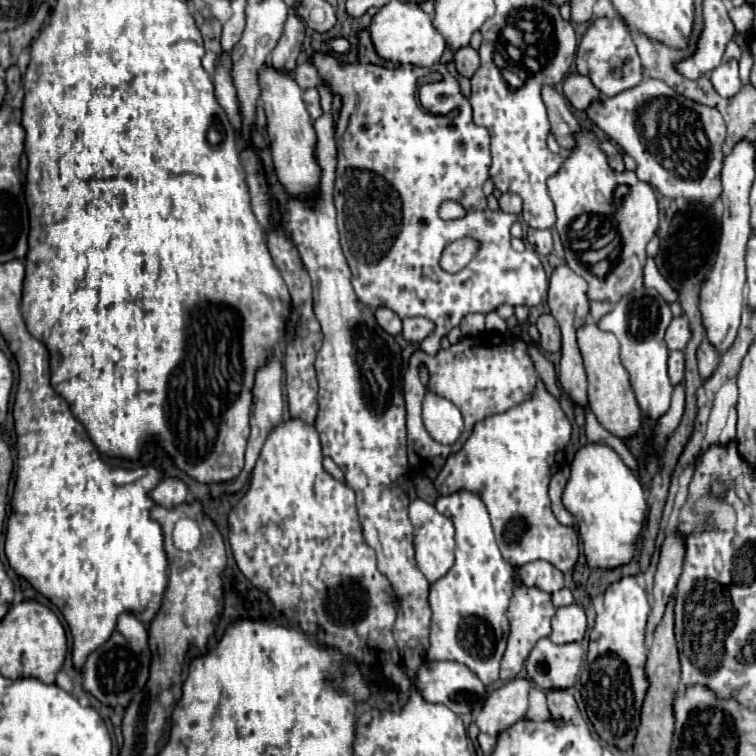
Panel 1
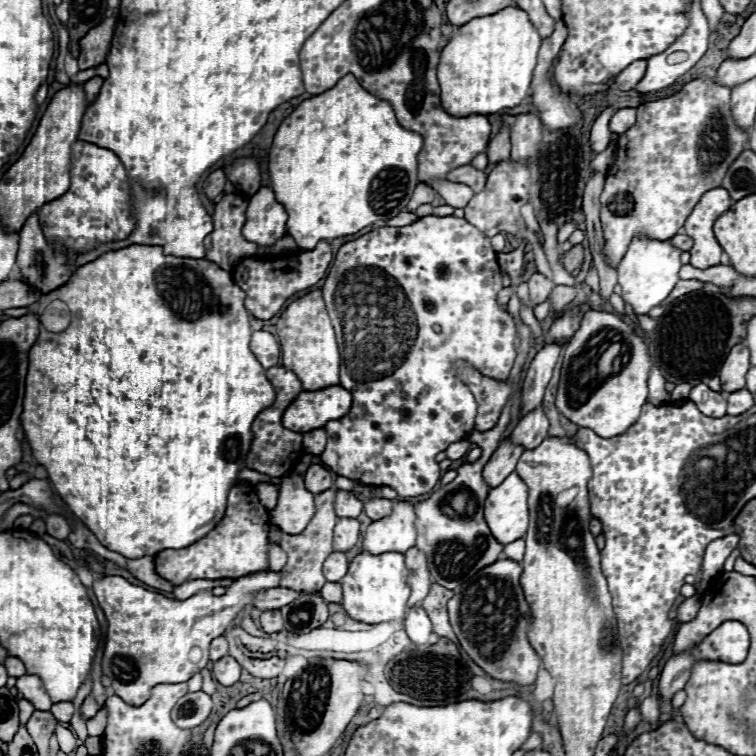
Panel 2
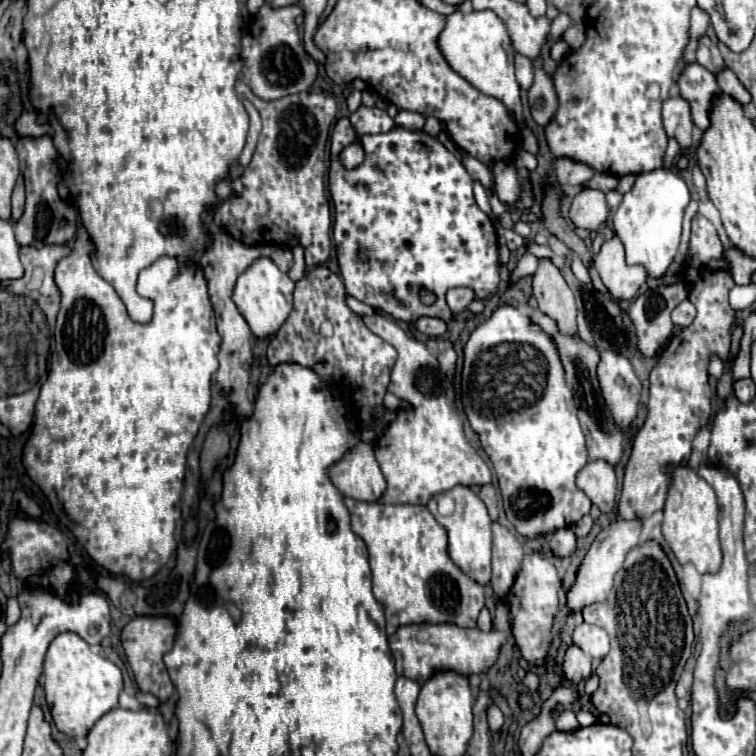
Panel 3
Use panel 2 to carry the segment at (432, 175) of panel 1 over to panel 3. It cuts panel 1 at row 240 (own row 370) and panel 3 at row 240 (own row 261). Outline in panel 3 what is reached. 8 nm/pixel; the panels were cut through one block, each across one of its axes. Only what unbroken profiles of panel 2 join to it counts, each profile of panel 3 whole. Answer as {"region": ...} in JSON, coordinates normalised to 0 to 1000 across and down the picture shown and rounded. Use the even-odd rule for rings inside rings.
{"region":[[[460,156],[444,161],[437,190],[434,251],[444,272],[442,323],[450,362],[458,370],[458,386],[463,392],[521,418],[524,423],[548,426],[558,418],[577,418],[594,427],[599,415],[589,396],[593,381],[619,378],[638,397],[656,386],[661,373],[656,302],[651,291],[632,278],[624,257],[624,235],[598,201],[569,177],[534,169],[474,183]],[[463,190],[476,190],[484,201],[481,214],[466,225],[455,222],[450,212],[450,201]],[[553,381],[571,384],[577,399],[561,405],[553,397]]]}

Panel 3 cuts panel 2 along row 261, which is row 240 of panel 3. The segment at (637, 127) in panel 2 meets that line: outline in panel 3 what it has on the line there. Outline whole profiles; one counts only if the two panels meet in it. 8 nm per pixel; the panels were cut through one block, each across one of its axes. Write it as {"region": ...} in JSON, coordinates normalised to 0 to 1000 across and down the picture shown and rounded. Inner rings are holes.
{"region":[[[817,312],[802,317],[786,341],[786,352],[810,389],[817,397],[833,397],[841,392],[844,381],[854,373],[852,352],[831,352],[825,344],[825,325]]]}

